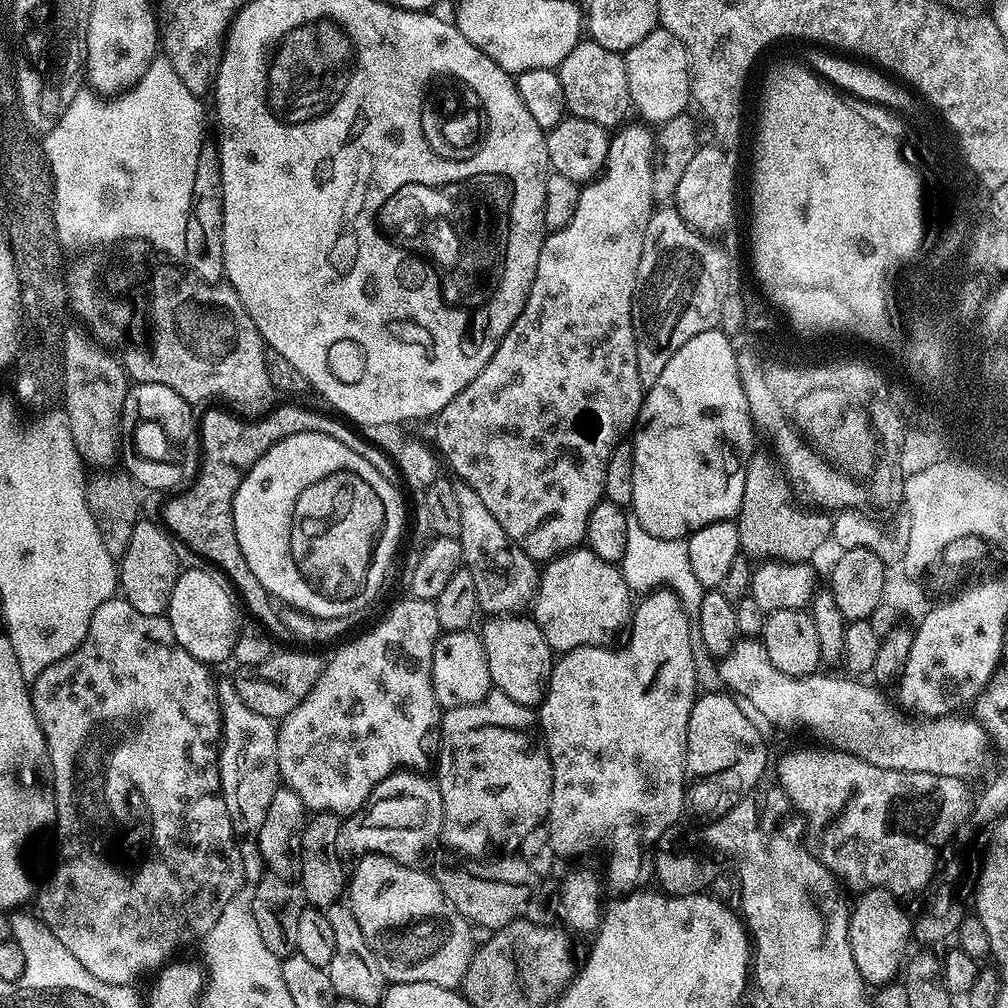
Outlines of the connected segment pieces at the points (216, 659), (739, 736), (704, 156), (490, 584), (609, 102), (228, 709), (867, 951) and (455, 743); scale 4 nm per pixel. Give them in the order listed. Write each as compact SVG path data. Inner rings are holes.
M203 567L184 568L181 571L178 582L174 582L166 615L182 650L203 664L215 666L223 660L232 660L234 642L242 627L242 620L236 617L236 604L232 601L234 596L229 585L215 571L208 571L212 570Z
M719 691L697 695L690 710L690 726L686 726L686 804L698 815L708 816L704 818L725 816L763 781L760 779L764 771L770 768L768 744L760 733L761 725L745 711L735 695Z
M702 146L686 166L674 197L674 207L693 231L705 238L716 238L732 224L736 216L736 172L728 161L729 153L719 146Z
M458 487L458 502L462 530L458 537L464 551L464 564L474 574L478 586L478 602L481 609L490 614L501 612L519 613L520 608L529 603L536 594L538 579L537 561L530 559L519 544L502 530L502 522L490 514L489 508L482 503L482 498L472 488Z
M584 38L574 46L574 50L570 50L570 54L566 54L558 71L564 106L571 115L612 130L630 112L630 82L626 82L626 62L621 53L606 50L591 38Z
M224 678L217 681L221 739L219 747L219 782L224 795L232 829L238 836L252 836L259 832L266 818L266 810L280 787L280 768L277 766L277 727L273 721L252 710L244 700L237 683Z
M868 888L855 899L856 904L854 900L848 918L848 937L850 950L854 954L854 966L858 966L858 974L865 985L893 983L901 975L909 955L908 940L910 944L914 936L913 917L908 917L900 905L903 903L884 888Z
M495 690L489 692L488 697L470 706L458 706L449 708L440 717L440 743L438 745L438 757L440 765L436 768L434 779L440 789L442 798L442 810L444 811L444 830L442 840L453 853L463 854L468 858L480 858L493 850L516 850L519 849L522 838L534 830L534 826L545 823L548 807L550 806L550 794L552 793L552 763L548 757L548 749L542 739L542 733L535 711L518 702L514 698L506 698L506 694Z

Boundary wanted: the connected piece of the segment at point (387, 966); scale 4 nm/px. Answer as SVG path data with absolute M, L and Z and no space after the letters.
M369 854L359 857L355 861L356 869L351 869L350 879L346 884L346 903L354 914L354 919L358 922L358 927L362 930L362 938L366 938L366 946L374 954L378 966L382 970L385 981L394 984L405 984L406 982L434 982L434 986L446 986L447 988L459 989L464 982L464 975L472 961L474 945L472 943L472 924L459 910L448 903L448 900L442 894L438 882L427 871L420 872L419 867L408 868L405 864L400 864L397 860L391 860L388 856L379 854Z

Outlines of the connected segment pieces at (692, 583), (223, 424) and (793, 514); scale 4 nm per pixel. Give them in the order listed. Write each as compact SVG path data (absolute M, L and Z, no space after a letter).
M629 515L626 526L626 554L618 565L629 589L640 594L647 593L663 586L671 588L680 596L685 608L695 610L700 605L706 589L694 578L694 570L690 566L690 554L684 540L667 540L656 538L654 534L646 534L638 522L638 518Z
M283 402L277 403L269 412L255 418L245 418L235 411L232 412L227 412L224 408L212 408L204 417L202 415L199 417L198 448L202 455L198 460L198 471L187 487L177 491L173 495L177 495L173 500L165 502L164 520L162 519L163 527L179 543L194 551L200 548L198 554L209 565L218 569L224 564L221 573L228 569L228 556L242 555L242 552L236 552L238 534L234 530L232 517L234 494L245 472L252 468L254 462L262 458L262 454L270 450L270 446L274 446L278 440L290 434L321 432L342 442L342 446L350 446L354 454L362 454L362 458L366 458L366 462L370 462L370 466L374 466L374 470L378 470L382 478L393 482L400 480L400 471L396 468L395 459L389 453L387 456L378 445L363 440L351 423L335 415L327 416L324 412L303 408L300 404L283 404Z
M753 451L746 470L746 486L742 490L740 513L734 517L743 555L772 560L811 561L811 556L827 540L829 543L833 539L833 517L824 510L811 512L808 508L796 505L796 500L792 497L793 481L789 479L781 461L769 452Z

